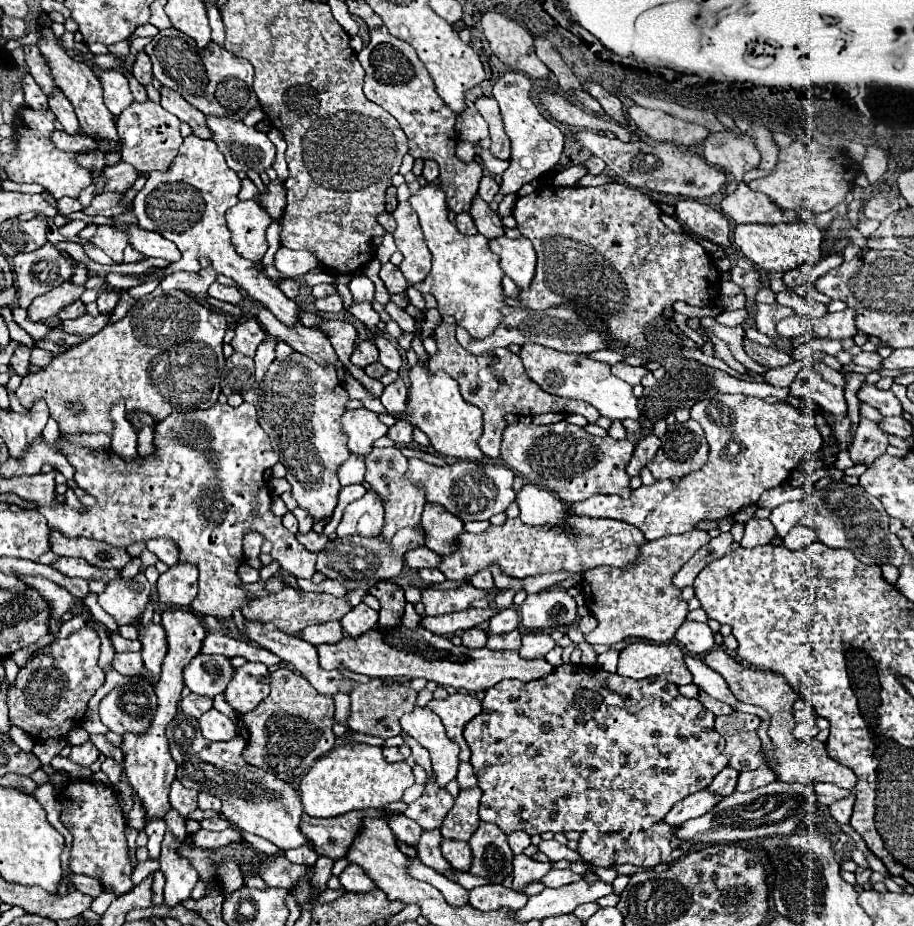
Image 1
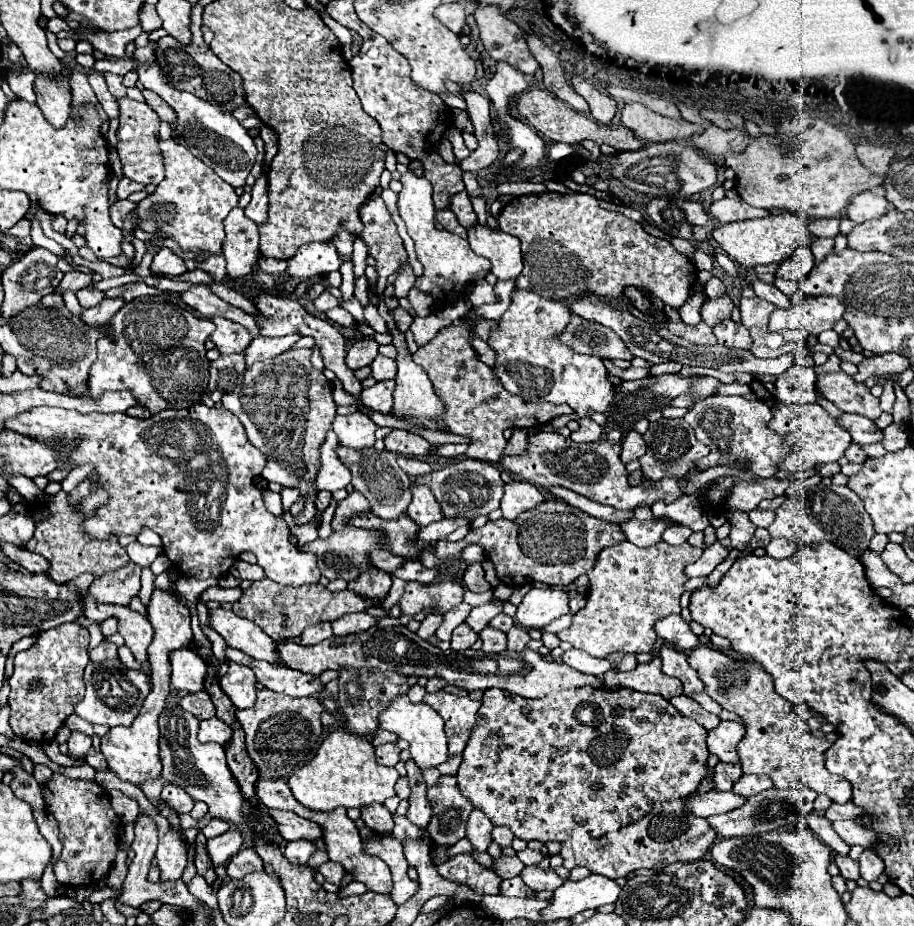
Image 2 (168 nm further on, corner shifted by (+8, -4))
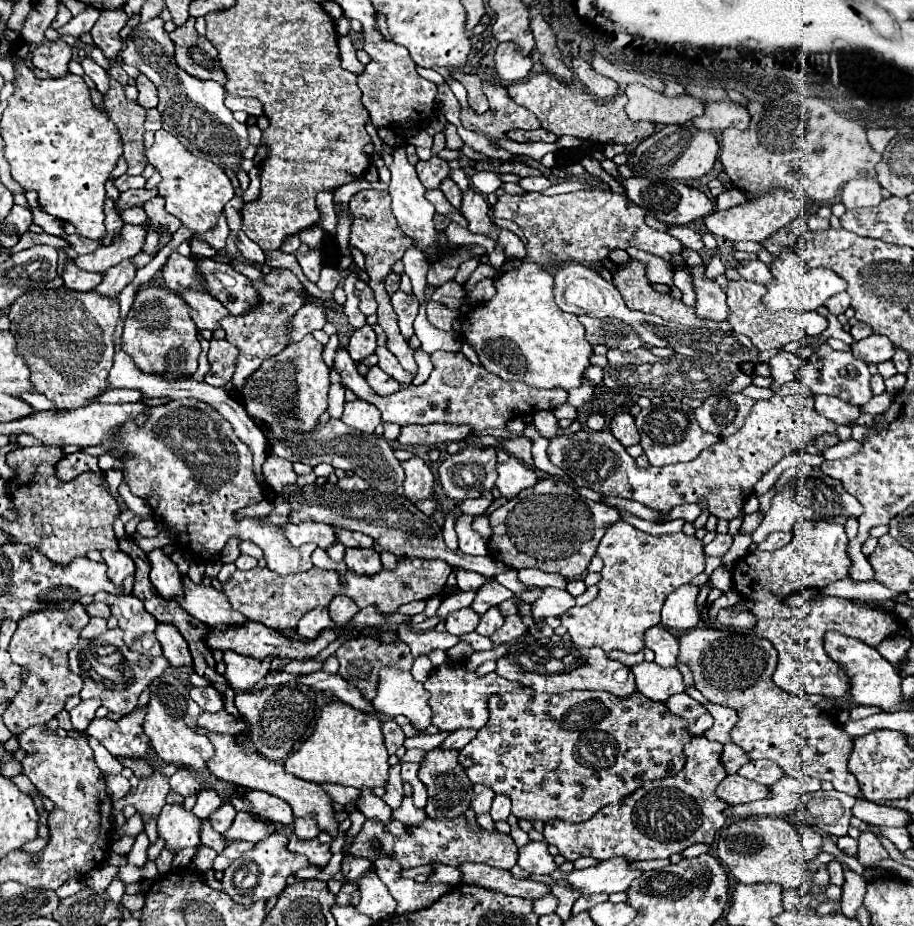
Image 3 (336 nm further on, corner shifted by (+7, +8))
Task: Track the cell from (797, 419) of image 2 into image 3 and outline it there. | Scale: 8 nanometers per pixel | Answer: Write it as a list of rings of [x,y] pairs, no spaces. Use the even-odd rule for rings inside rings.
[[[775,394],[767,400],[757,400],[757,404],[753,406],[753,412],[747,416],[747,420],[739,432],[735,432],[733,436],[727,436],[727,440],[725,438],[719,440],[711,448],[705,448],[691,462],[679,462],[679,464],[661,466],[661,468],[655,468],[655,466],[639,468],[635,464],[635,460],[627,454],[625,446],[619,444],[619,440],[615,440],[615,436],[611,436],[609,428],[601,430],[601,432],[583,428],[573,434],[553,436],[553,438],[549,438],[547,456],[555,466],[565,470],[577,486],[587,486],[587,488],[599,492],[601,496],[619,496],[619,498],[627,498],[627,500],[637,500],[637,502],[641,502],[649,508],[655,508],[659,512],[669,512],[677,504],[699,502],[701,498],[705,498],[711,514],[715,514],[717,518],[723,518],[723,520],[735,520],[743,514],[745,498],[751,494],[755,482],[761,480],[761,476],[769,468],[773,468],[787,452],[801,452],[811,440],[815,440],[823,434],[835,434],[835,428],[837,428],[837,424],[833,420],[827,420],[827,418],[819,416],[819,412],[815,412],[813,396],[797,396],[797,394],[795,396],[779,396],[779,394]]]

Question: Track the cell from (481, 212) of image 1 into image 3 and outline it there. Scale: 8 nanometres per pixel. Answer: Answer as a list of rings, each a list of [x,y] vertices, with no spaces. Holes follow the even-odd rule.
[[[445,178],[443,184],[441,184],[441,190],[443,190],[445,198],[459,210],[459,208],[461,208],[461,202],[463,202],[463,192],[461,192],[461,188],[459,188],[451,178]]]

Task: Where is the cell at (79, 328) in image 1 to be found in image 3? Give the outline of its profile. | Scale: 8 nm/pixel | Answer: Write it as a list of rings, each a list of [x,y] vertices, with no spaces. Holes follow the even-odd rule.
[[[123,260],[121,264],[109,268],[95,292],[99,292],[101,296],[119,296],[121,290],[135,278],[135,272],[137,268],[131,264],[131,260]]]

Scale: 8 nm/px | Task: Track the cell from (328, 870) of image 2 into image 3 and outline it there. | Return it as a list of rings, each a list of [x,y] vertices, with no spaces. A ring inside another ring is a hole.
[[[291,836],[287,848],[291,852],[307,856],[309,862],[315,864],[315,866],[327,866],[329,860],[331,860],[331,848],[329,848],[329,844],[321,844],[317,838],[303,842],[303,840],[297,840],[295,836]]]

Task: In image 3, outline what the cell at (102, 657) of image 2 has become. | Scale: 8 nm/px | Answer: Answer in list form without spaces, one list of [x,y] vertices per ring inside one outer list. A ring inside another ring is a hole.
[[[91,618],[89,620],[89,624],[83,628],[83,632],[81,632],[81,638],[85,638],[85,640],[95,640],[95,638],[99,638],[103,632],[107,632],[107,620],[103,620],[103,618]]]

